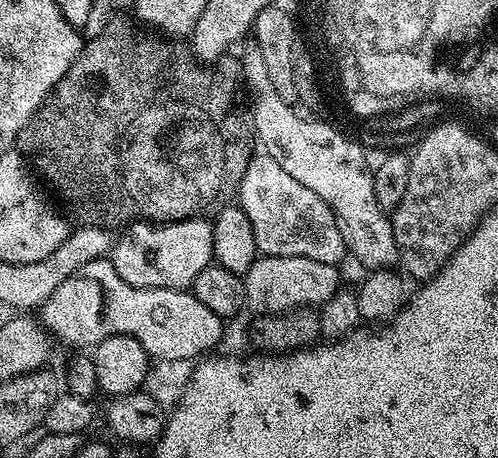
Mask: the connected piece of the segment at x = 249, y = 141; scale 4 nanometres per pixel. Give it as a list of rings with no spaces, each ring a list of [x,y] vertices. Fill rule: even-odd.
[[[113,20],[103,26],[96,38],[85,40],[84,48],[80,50],[70,71],[62,75],[62,79],[48,94],[47,100],[41,105],[34,116],[28,120],[28,125],[16,136],[19,152],[30,162],[31,168],[41,178],[45,177],[56,188],[58,196],[64,200],[67,212],[73,218],[77,217],[79,224],[84,227],[95,227],[109,231],[119,230],[129,223],[139,219],[144,223],[167,223],[170,221],[189,221],[192,217],[201,216],[207,205],[215,206],[223,193],[235,194],[240,188],[242,175],[246,175],[246,167],[254,156],[254,137],[249,126],[232,110],[232,81],[215,73],[215,68],[205,67],[201,62],[193,59],[187,52],[179,49],[177,42],[172,39],[143,37],[135,33],[128,25]]]

